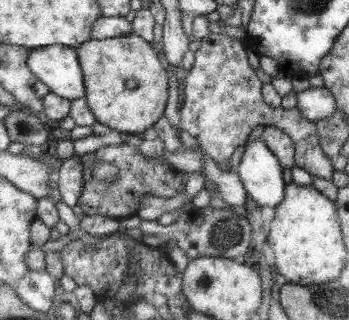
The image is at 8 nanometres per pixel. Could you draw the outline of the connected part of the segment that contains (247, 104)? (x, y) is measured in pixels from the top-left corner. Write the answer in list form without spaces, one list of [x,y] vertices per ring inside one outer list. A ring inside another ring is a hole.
[[[209,33],[201,39],[200,45],[194,51],[193,56],[194,61],[183,80],[184,98],[182,99],[182,107],[180,107],[178,112],[180,116],[179,128],[194,137],[194,141],[196,141],[196,145],[200,149],[199,153],[206,154],[217,165],[228,164],[234,149],[238,145],[243,145],[247,140],[246,137],[250,135],[250,131],[254,127],[258,127],[258,125],[276,126],[278,129],[283,130],[285,134],[288,134],[288,137],[294,142],[296,166],[308,172],[310,176],[322,177],[326,181],[332,179],[333,160],[322,153],[315,122],[304,119],[296,108],[270,107],[264,103],[261,96],[261,85],[263,82],[258,81],[254,71],[250,69],[246,53],[244,53],[244,49],[240,45],[240,40],[224,36],[223,34]]]

